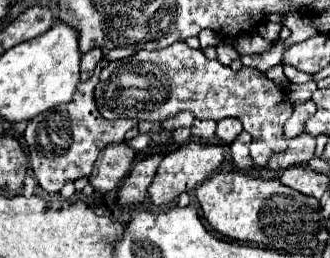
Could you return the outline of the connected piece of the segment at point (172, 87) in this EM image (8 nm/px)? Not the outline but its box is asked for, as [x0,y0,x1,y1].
[94,42,294,166]

